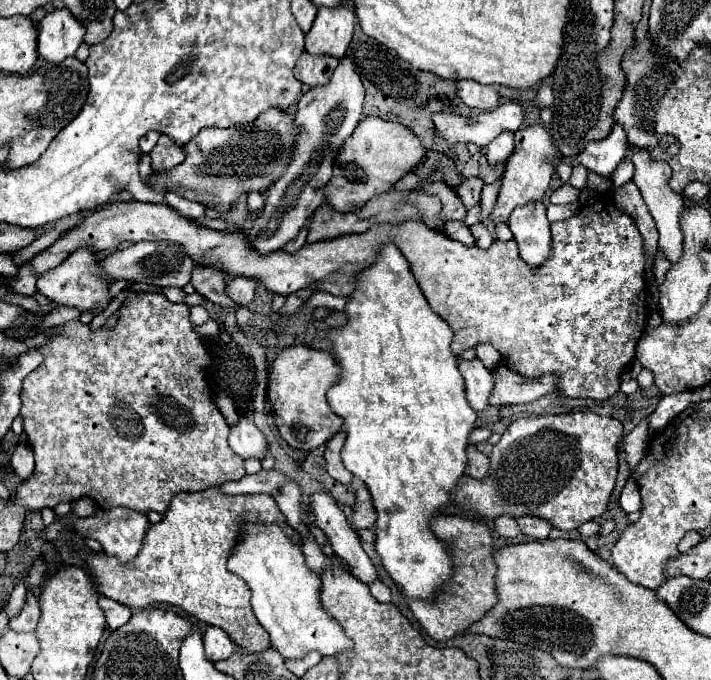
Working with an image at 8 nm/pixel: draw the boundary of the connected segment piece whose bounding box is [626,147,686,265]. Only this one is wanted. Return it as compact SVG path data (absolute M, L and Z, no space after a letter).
M626 149L626 157L634 163L634 183L638 183L638 189L656 221L656 227L658 227L658 233L660 233L660 239L658 239L658 249L664 253L664 257L670 261L670 265L674 265L676 261L680 261L682 257L682 243L684 243L684 235L682 235L682 229L680 229L680 215L682 215L682 209L684 209L684 197L680 193L674 193L668 185L670 181L670 167L664 163L664 161L652 161L648 157L648 153L644 151L634 151L634 149Z

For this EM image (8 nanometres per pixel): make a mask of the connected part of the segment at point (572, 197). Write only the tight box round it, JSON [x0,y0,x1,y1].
[550,185,578,205]

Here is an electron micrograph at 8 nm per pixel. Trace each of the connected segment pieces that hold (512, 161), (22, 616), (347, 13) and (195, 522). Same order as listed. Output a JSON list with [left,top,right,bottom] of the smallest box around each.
[[490,125,564,225],[8,593,40,631],[306,3,356,59],[72,487,286,653]]

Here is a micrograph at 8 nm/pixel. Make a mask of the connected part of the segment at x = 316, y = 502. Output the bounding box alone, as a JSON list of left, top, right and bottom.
[312,493,378,583]

